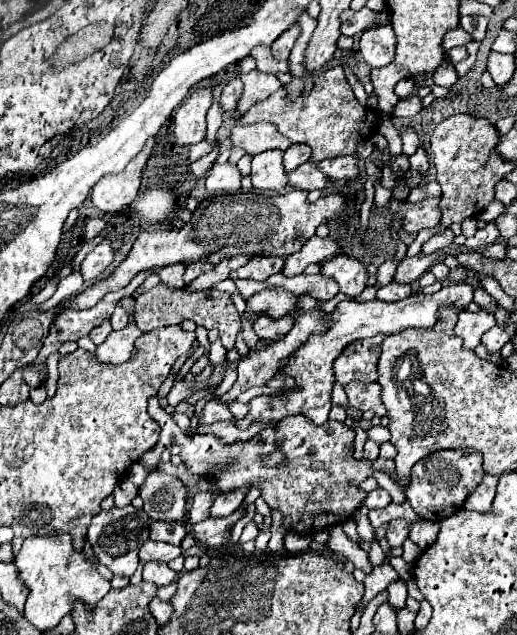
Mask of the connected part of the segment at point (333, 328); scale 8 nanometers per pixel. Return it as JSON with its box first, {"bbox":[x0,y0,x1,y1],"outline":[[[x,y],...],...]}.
{"bbox":[233,283,473,429],"outline":[[[453,283],[443,287],[441,291],[437,291],[435,295],[409,295],[401,301],[393,301],[393,303],[385,303],[379,299],[371,299],[371,301],[353,301],[353,299],[345,299],[341,301],[335,311],[325,313],[327,317],[327,333],[321,335],[313,335],[311,339],[307,339],[307,343],[303,343],[297,353],[293,353],[285,365],[279,367],[279,373],[285,373],[289,377],[295,379],[295,389],[287,389],[281,395],[259,395],[253,397],[247,405],[249,405],[249,413],[243,419],[233,419],[235,427],[239,429],[247,429],[253,423],[277,423],[289,415],[305,415],[309,417],[315,425],[323,425],[327,421],[329,409],[331,409],[331,387],[335,383],[333,379],[333,359],[341,353],[341,349],[355,341],[355,339],[363,339],[363,337],[373,337],[377,333],[383,335],[391,335],[397,333],[401,329],[407,327],[433,327],[437,321],[437,309],[441,305],[455,305],[459,309],[465,309],[473,299],[473,285],[469,283]]]}

